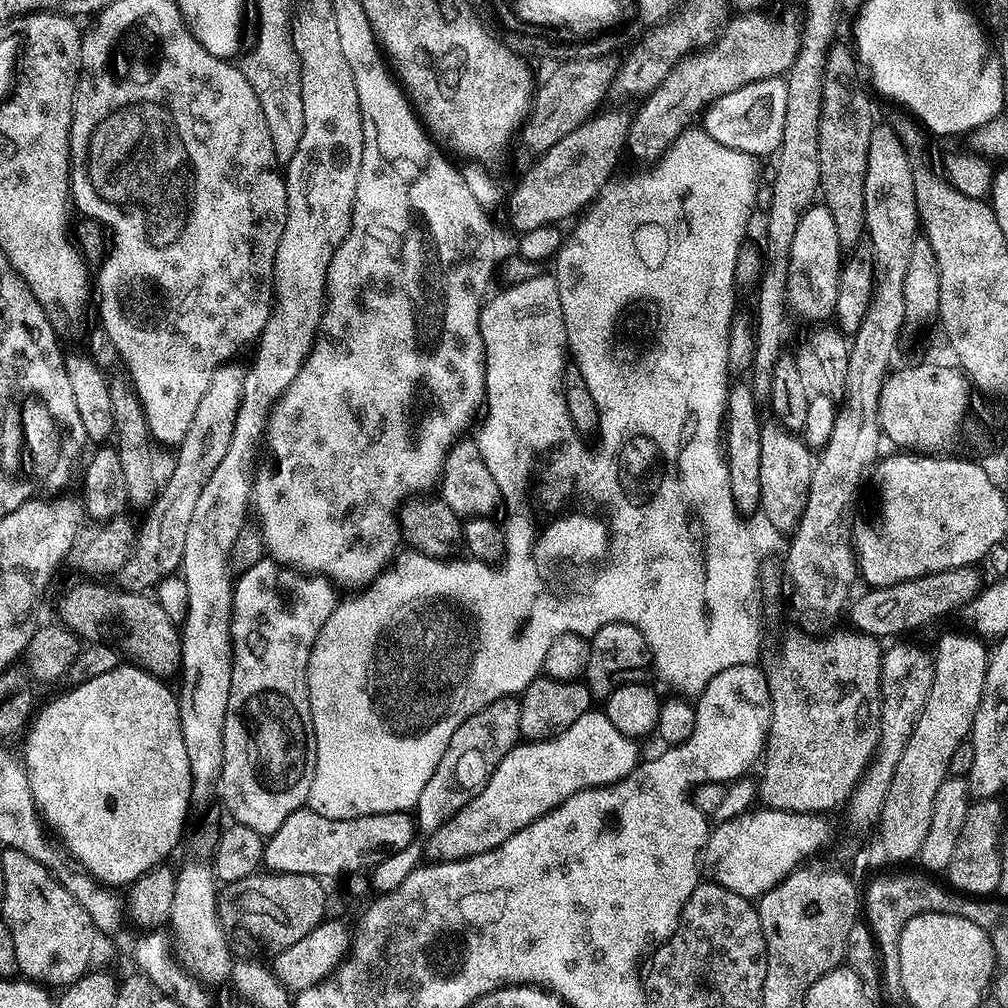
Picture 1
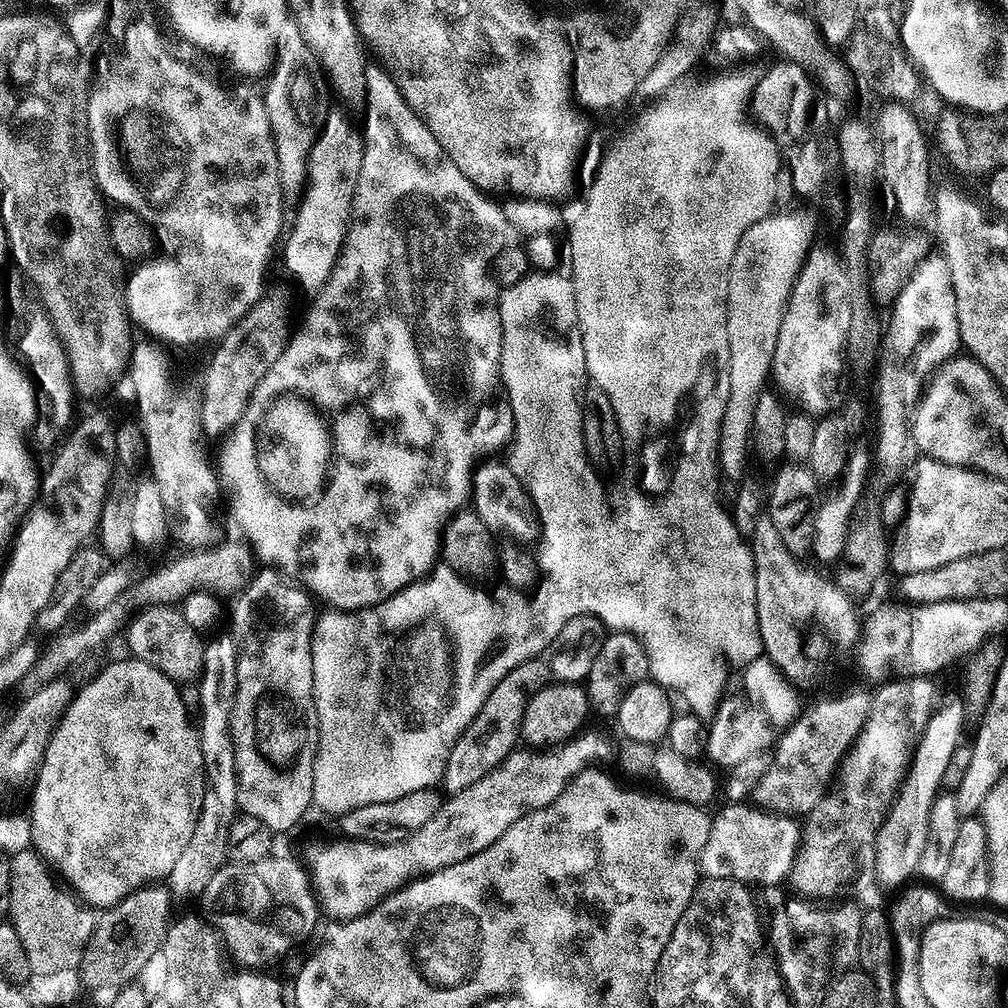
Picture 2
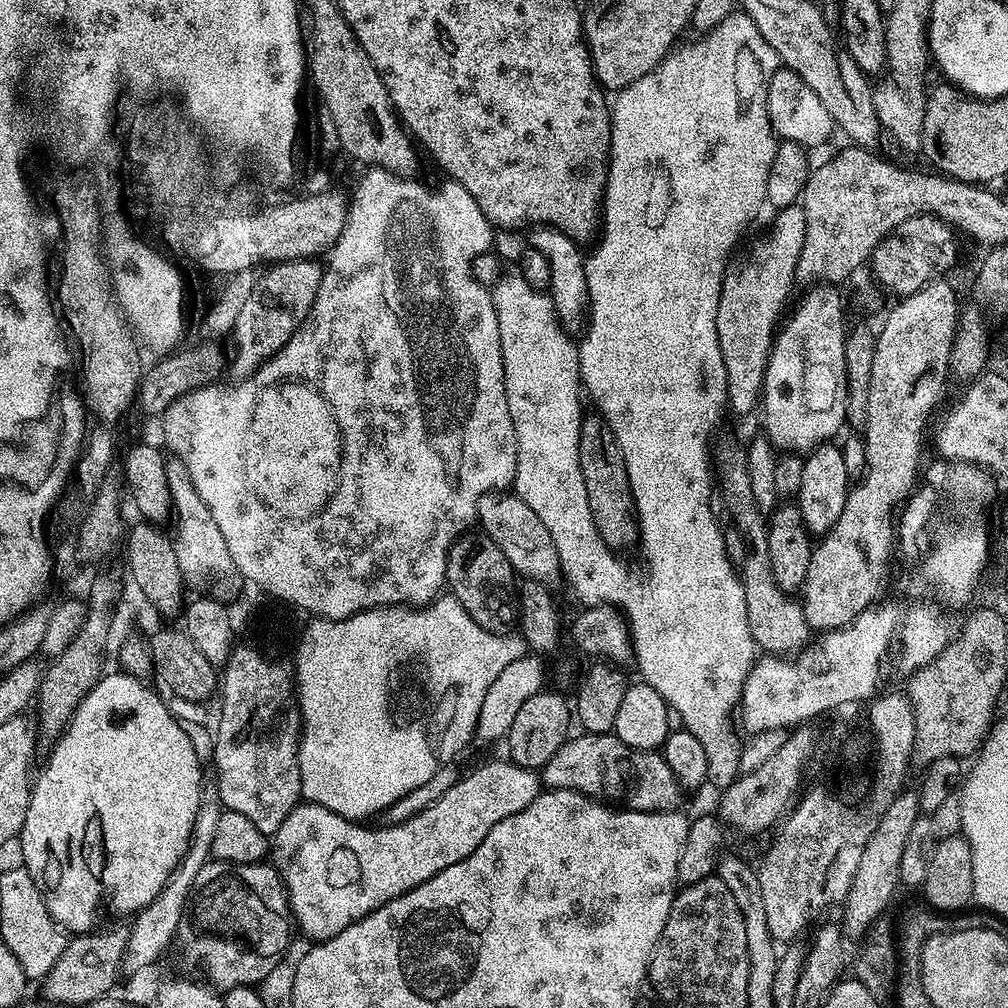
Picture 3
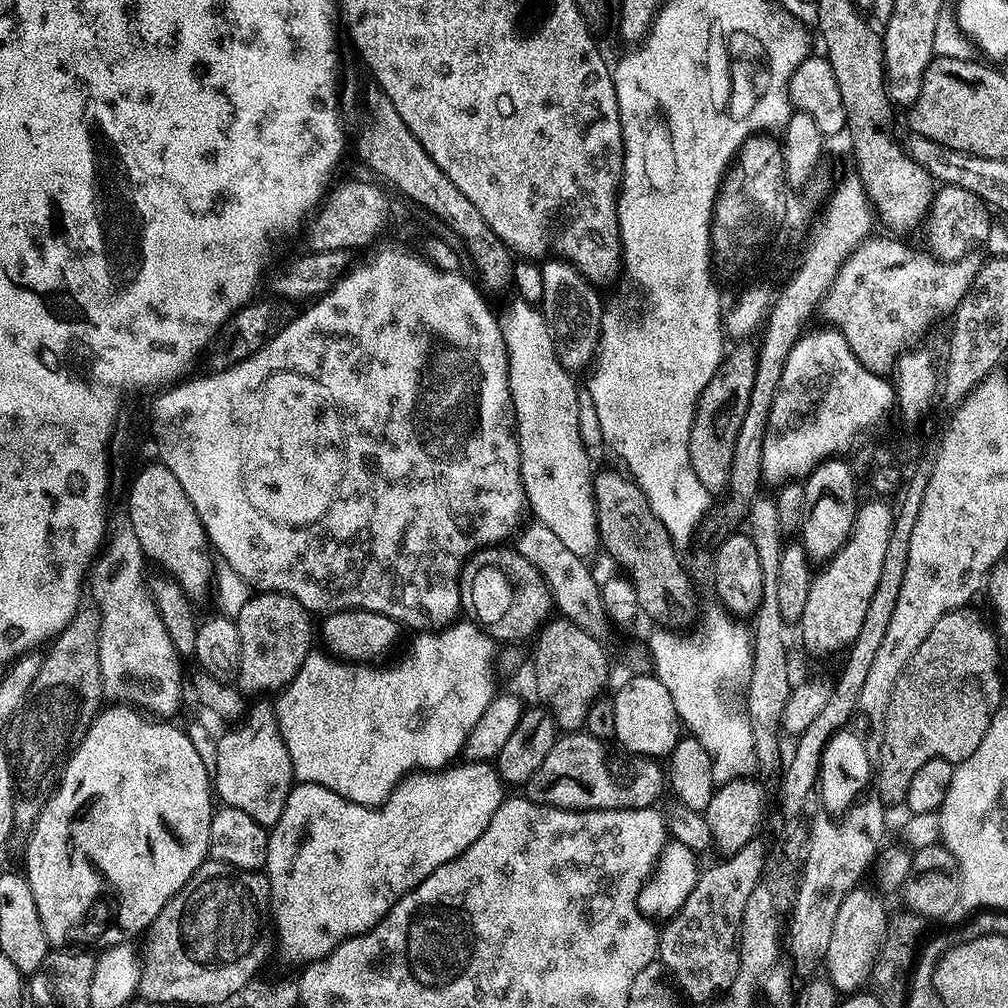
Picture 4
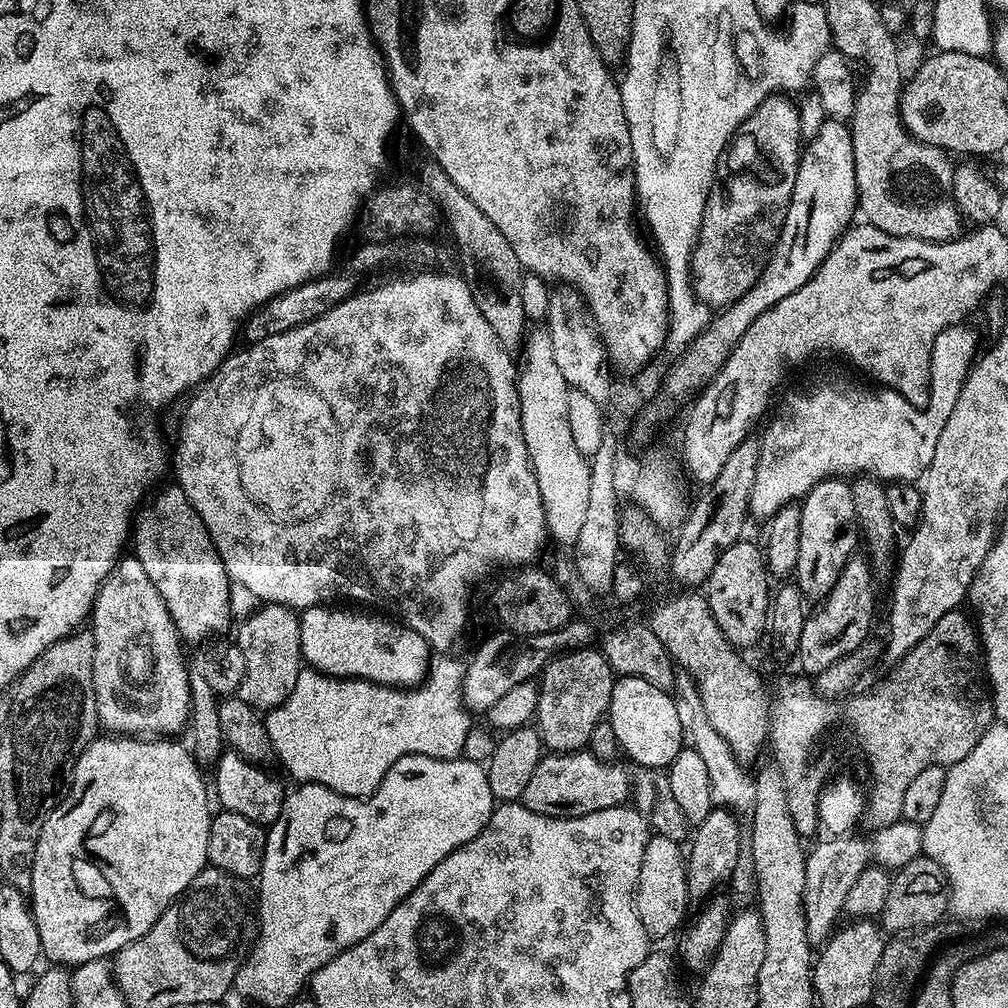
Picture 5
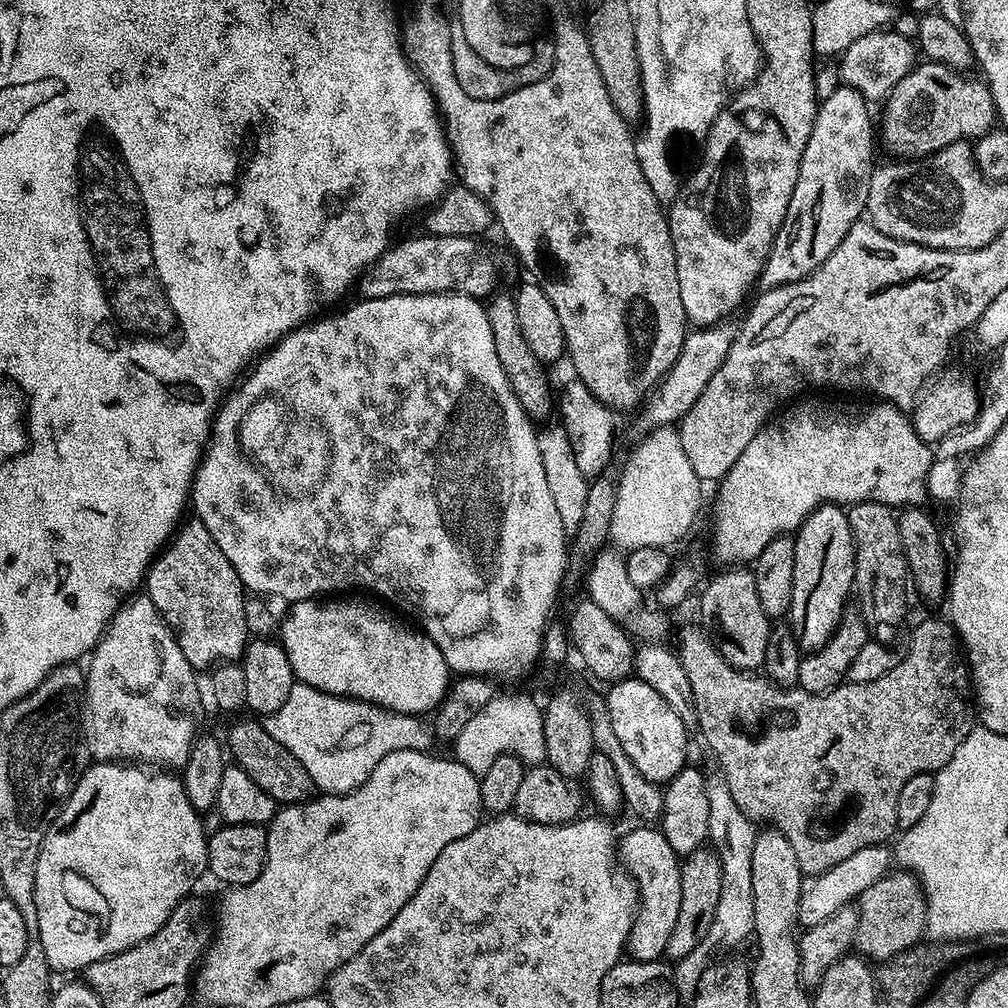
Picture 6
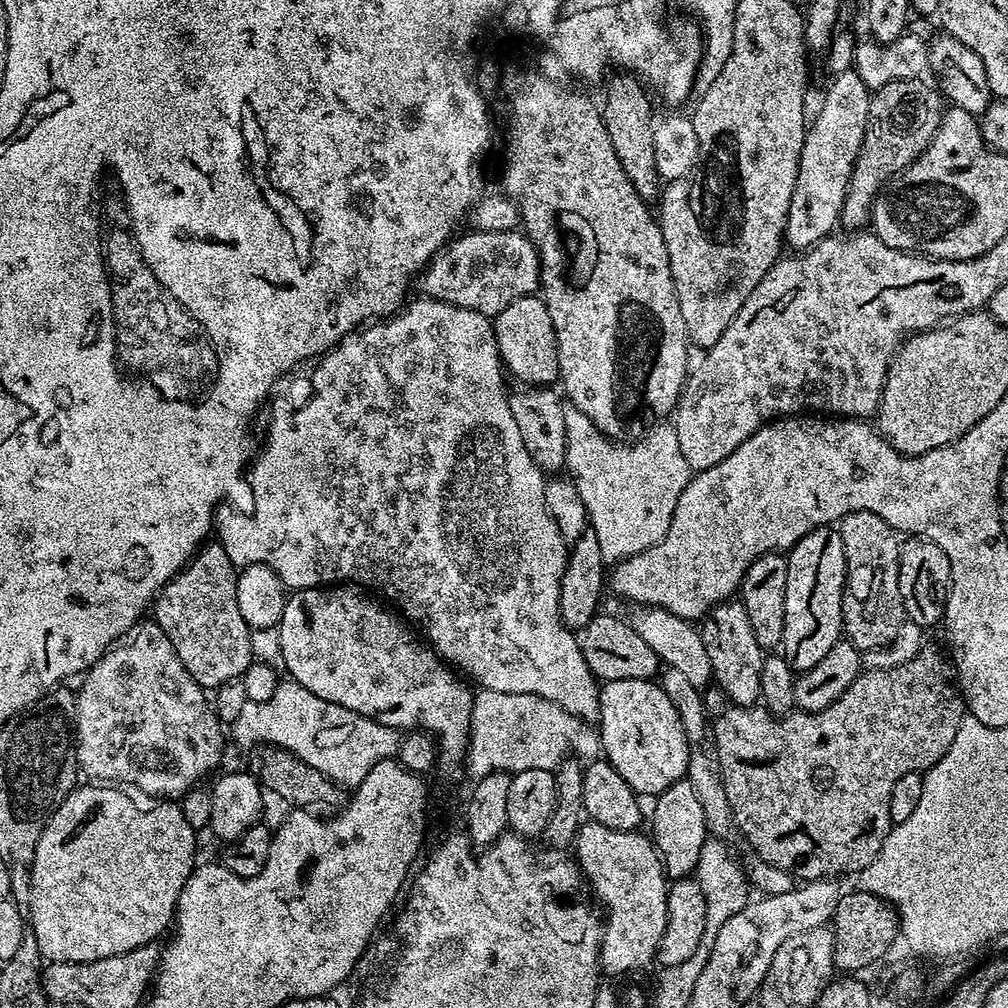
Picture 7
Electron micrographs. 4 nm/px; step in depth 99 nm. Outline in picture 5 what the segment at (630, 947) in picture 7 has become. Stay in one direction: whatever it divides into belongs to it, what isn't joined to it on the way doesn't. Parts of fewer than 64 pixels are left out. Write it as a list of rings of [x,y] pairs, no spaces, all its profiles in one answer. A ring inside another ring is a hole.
[[[653,835],[644,851],[644,865],[640,871],[638,891],[634,897],[640,921],[653,937],[668,936],[672,931],[675,933],[685,923],[684,911],[690,907],[687,873],[686,856],[681,845],[670,838]]]

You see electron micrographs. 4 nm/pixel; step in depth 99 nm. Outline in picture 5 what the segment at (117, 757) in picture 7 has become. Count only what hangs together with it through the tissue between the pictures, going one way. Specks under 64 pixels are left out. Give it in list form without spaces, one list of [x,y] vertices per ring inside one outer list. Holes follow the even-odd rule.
[[[135,554],[121,555],[102,582],[92,604],[90,631],[94,634],[94,694],[100,728],[112,734],[151,734],[156,738],[172,738],[183,728],[185,731],[192,714],[186,652],[180,649],[182,641],[162,594],[158,594]]]

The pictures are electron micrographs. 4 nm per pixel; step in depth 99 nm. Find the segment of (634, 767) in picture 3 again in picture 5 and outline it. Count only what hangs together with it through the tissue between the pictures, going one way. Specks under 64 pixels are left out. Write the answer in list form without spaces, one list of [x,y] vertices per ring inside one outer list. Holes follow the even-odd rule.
[[[587,750],[553,752],[541,756],[526,786],[522,803],[530,810],[547,816],[585,816],[598,810],[627,805],[631,792],[629,769],[624,769],[620,762],[599,760]]]

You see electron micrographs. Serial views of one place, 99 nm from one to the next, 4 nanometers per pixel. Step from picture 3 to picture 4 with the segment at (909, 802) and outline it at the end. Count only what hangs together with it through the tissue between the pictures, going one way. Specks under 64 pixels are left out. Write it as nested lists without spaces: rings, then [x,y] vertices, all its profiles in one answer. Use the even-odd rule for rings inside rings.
[[[857,886],[850,890],[850,894],[846,894],[846,898],[842,898],[842,906],[838,906],[838,914],[834,918],[830,950],[826,950],[823,962],[827,979],[832,981],[840,994],[855,994],[869,983],[872,967],[886,934],[890,912],[889,909],[884,909],[885,897],[879,891],[871,892],[864,887]]]

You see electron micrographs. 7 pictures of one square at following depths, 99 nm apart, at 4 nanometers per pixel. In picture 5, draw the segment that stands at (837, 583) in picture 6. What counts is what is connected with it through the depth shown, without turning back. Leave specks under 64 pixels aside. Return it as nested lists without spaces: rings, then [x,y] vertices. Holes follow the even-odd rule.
[[[837,477],[820,480],[801,501],[800,510],[802,538],[798,541],[794,582],[802,590],[805,601],[819,602],[830,594],[834,582],[838,582],[838,574],[842,574],[846,562],[852,559],[858,548],[858,527],[850,484]]]

